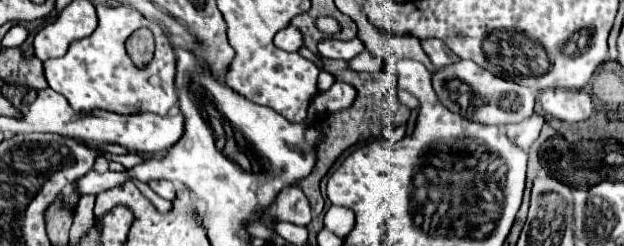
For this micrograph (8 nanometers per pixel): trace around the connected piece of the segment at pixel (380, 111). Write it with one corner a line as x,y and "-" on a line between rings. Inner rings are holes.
324,59
324,69
334,73
338,81
346,81
350,85
354,85
358,89
358,97
354,101
354,105
348,111
342,113
334,113
334,115
326,115
320,117
316,121
316,125
324,131
326,139
324,143
320,143
318,147
318,163
314,167
314,171
300,181
300,189
304,191
304,195
308,197
310,205
312,205
312,213
320,215
322,207
324,207
324,199
320,195
320,179
328,173
328,169
334,165
334,161
352,145
356,145
358,141
370,141
370,139
378,139
382,135
382,129
388,125
396,125
396,119
392,115
392,105
386,103
386,93
392,95
392,87
394,87
394,77
384,73
384,71
376,71
376,73
356,73
350,71
346,67
346,61
338,61
338,59
-
392,79
392,81
386,81

